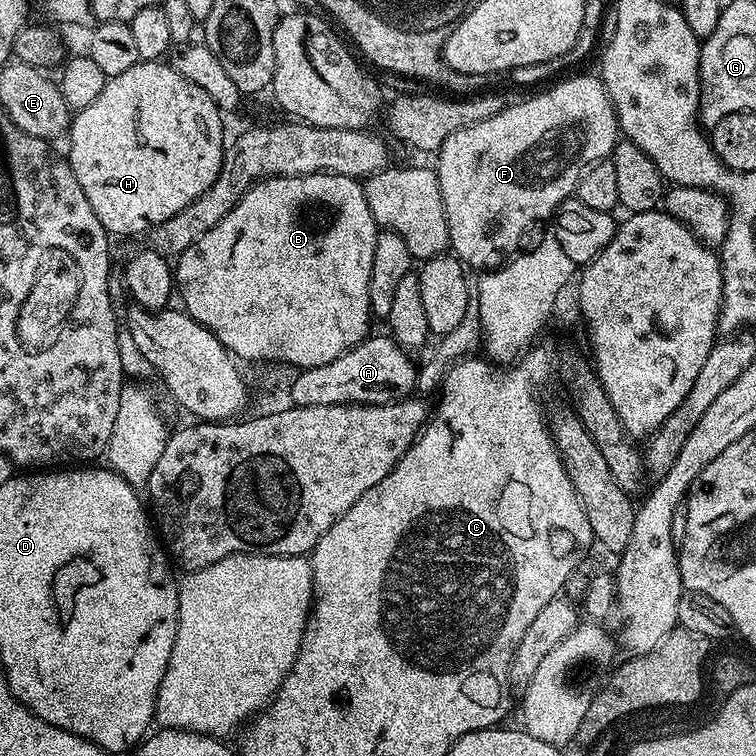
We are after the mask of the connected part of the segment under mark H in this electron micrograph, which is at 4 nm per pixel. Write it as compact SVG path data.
M139 60L130 70L109 76L102 86L102 94L73 115L67 133L66 159L72 168L82 194L86 194L98 222L113 237L136 236L149 228L166 222L182 206L190 206L218 176L222 166L226 139L224 124L218 106L190 78L182 78L178 70L164 60Z

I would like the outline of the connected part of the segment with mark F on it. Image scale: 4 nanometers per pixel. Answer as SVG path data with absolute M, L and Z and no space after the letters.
M592 74L592 76L572 76L569 80L564 80L561 84L554 85L549 92L540 92L537 96L530 97L529 100L518 101L517 104L509 103L501 112L494 114L494 118L486 118L486 122L478 122L477 124L466 126L462 130L454 130L454 134L450 134L446 138L446 142L442 142L438 153L440 161L435 161L434 164L436 177L442 190L442 202L446 210L448 243L451 255L455 256L461 264L469 269L480 267L480 269L483 269L485 266L488 266L483 266L483 264L490 263L499 252L504 252L507 248L514 247L519 242L520 235L531 224L536 224L539 220L544 219L544 221L547 221L555 213L558 205L575 193L578 182L585 170L590 165L597 164L598 161L611 157L613 150L616 149L616 142L621 139L621 136L620 122L616 117L616 107L612 105L612 100L608 97L608 92L604 88L604 81L596 74Z

